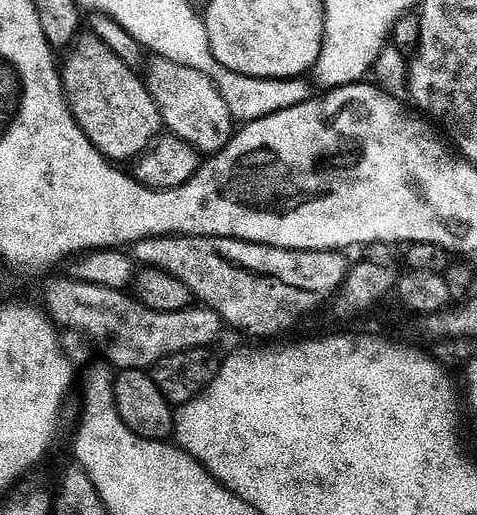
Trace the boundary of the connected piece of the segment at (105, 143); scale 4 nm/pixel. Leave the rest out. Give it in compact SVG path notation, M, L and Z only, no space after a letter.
M92 35L85 36L68 50L69 58L63 61L61 69L69 110L87 139L91 139L94 147L110 162L132 162L158 140L163 129L161 112L149 94L148 84L130 71L127 63L116 57L107 43Z

